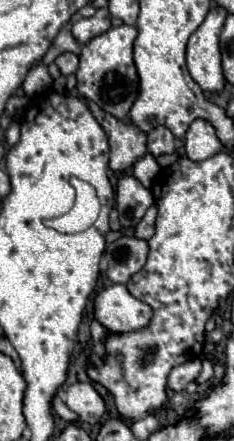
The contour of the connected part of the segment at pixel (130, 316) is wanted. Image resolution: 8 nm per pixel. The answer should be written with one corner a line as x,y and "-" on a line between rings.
112,284
96,296
94,316
108,332
122,334
146,328
152,320
152,308
134,298
124,284

